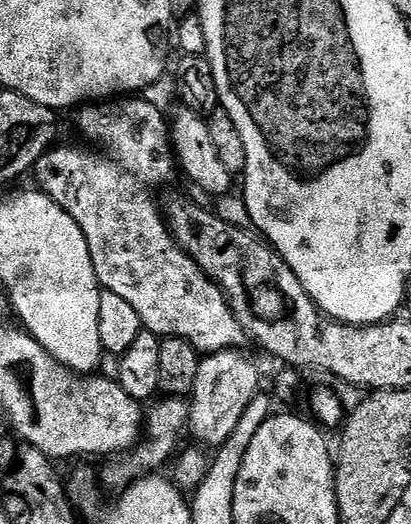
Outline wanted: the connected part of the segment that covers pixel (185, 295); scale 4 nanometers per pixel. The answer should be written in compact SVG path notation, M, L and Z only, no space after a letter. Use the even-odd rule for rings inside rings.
M111 98L101 102L91 102L77 109L78 128L91 140L94 144L102 147L102 152L85 152L82 148L62 148L63 146L55 146L50 151L45 152L40 159L34 162L32 176L38 179L37 187L45 192L48 198L52 198L52 202L56 202L56 206L60 206L66 213L76 222L76 226L80 226L80 230L84 234L84 238L88 242L88 250L92 254L92 266L96 270L96 278L99 285L107 292L115 292L128 305L136 310L139 315L143 329L152 334L156 334L159 338L167 336L179 336L184 338L195 348L200 354L209 354L211 352L229 352L238 350L243 347L242 343L247 343L248 337L245 330L240 326L240 322L234 317L234 311L230 309L230 303L226 301L226 295L223 294L218 285L212 283L204 274L204 270L200 270L200 266L196 266L194 259L187 254L181 246L174 240L174 235L170 233L170 225L166 222L163 209L160 204L154 201L154 188L158 188L161 184L166 184L176 174L176 159L174 150L171 147L171 125L168 120L162 117L162 112L150 100L138 100L142 98Z

